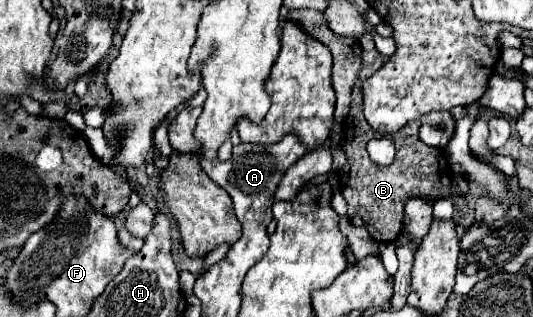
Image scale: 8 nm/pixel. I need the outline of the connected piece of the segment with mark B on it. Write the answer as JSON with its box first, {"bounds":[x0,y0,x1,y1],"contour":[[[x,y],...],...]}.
{"bounds":[340,81,452,243],"contour":[[[362,81],[356,83],[352,91],[352,105],[350,113],[344,121],[344,143],[340,149],[346,153],[346,165],[340,169],[340,185],[342,195],[348,203],[348,219],[356,227],[366,227],[368,233],[372,233],[372,239],[378,243],[390,243],[396,241],[402,233],[402,217],[404,217],[404,203],[412,197],[424,197],[424,199],[438,199],[440,195],[446,195],[452,183],[452,171],[448,167],[448,161],[444,159],[444,151],[436,147],[428,147],[418,139],[418,127],[420,121],[406,123],[400,131],[396,131],[390,139],[396,145],[396,159],[388,167],[380,167],[376,163],[370,163],[370,157],[366,153],[366,143],[374,137],[382,137],[378,131],[372,131],[368,127],[368,121],[362,113],[362,95],[360,95]]]}

